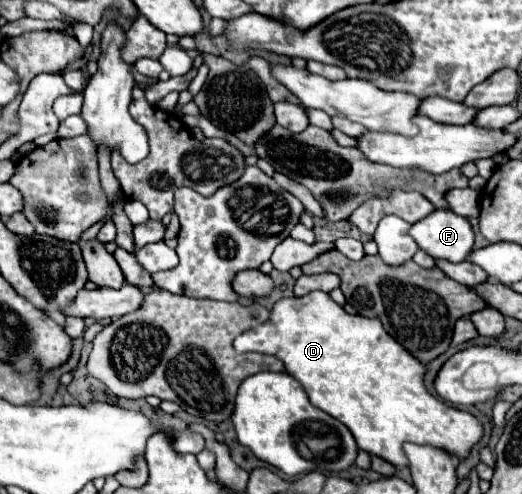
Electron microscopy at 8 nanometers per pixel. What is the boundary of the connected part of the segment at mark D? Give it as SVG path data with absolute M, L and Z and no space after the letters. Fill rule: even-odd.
M324 292L278 300L270 312L270 320L240 334L234 340L234 348L238 352L260 352L282 358L286 372L304 386L316 408L348 426L360 450L396 468L408 466L402 452L404 442L428 444L466 460L474 444L484 436L484 426L476 416L444 404L426 390L426 364L390 338L382 322L346 314Z

